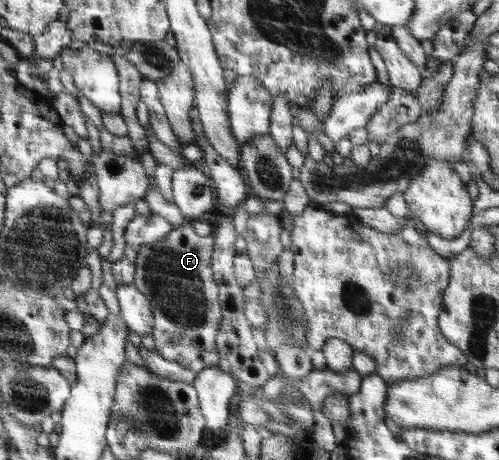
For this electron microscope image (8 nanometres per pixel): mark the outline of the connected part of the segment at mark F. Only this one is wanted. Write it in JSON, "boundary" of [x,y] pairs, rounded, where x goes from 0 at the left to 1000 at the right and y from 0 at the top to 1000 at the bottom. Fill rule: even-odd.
{"boundary":[[[371,487],[347,498],[337,515],[319,520],[309,528],[287,533],[275,548],[271,567],[271,600],[267,617],[277,624],[303,652],[305,683],[311,687],[311,707],[305,717],[311,757],[331,783],[353,787],[387,809],[415,802],[421,796],[439,796],[439,767],[435,765],[433,730],[439,722],[439,702],[445,685],[435,657],[435,622],[427,613],[425,543],[429,541],[429,513],[411,517],[387,504],[387,491]]]}

